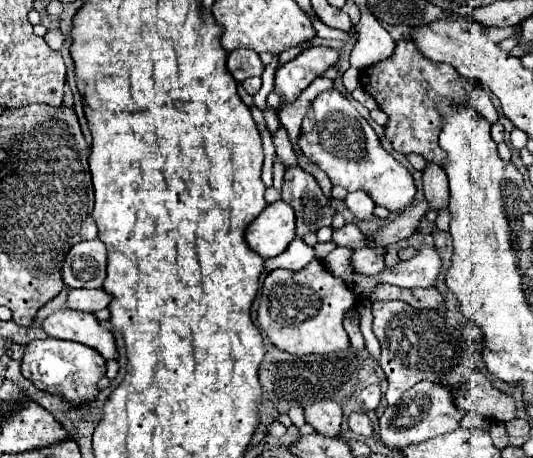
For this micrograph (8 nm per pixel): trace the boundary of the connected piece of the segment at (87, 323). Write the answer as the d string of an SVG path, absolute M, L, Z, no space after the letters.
M62 309L48 315L42 321L42 329L48 333L48 337L84 343L96 349L104 359L116 359L116 345L112 333L104 329L92 313Z

